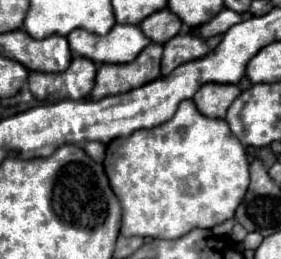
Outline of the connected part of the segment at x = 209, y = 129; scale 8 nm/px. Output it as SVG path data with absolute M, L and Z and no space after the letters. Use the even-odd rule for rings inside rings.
M191 99L183 101L177 109L177 113L173 115L173 119L169 119L167 123L163 125L157 125L153 129L139 129L127 137L119 137L115 141L111 141L107 145L107 157L103 161L105 165L105 171L107 171L107 177L109 177L109 183L121 203L121 209L123 209L123 225L121 225L121 235L125 237L131 237L131 235L139 235L139 237L155 237L155 239L179 239L183 235L187 235L191 229L195 227L201 227L201 229L211 229L227 219L231 219L235 215L235 209L237 205L241 203L243 195L247 193L247 187L249 187L249 161L247 161L247 155L245 155L245 147L239 143L239 139L235 139L235 135L231 135L231 129L227 127L227 121L225 119L207 119L203 113L199 113L199 109L195 107L195 103Z

